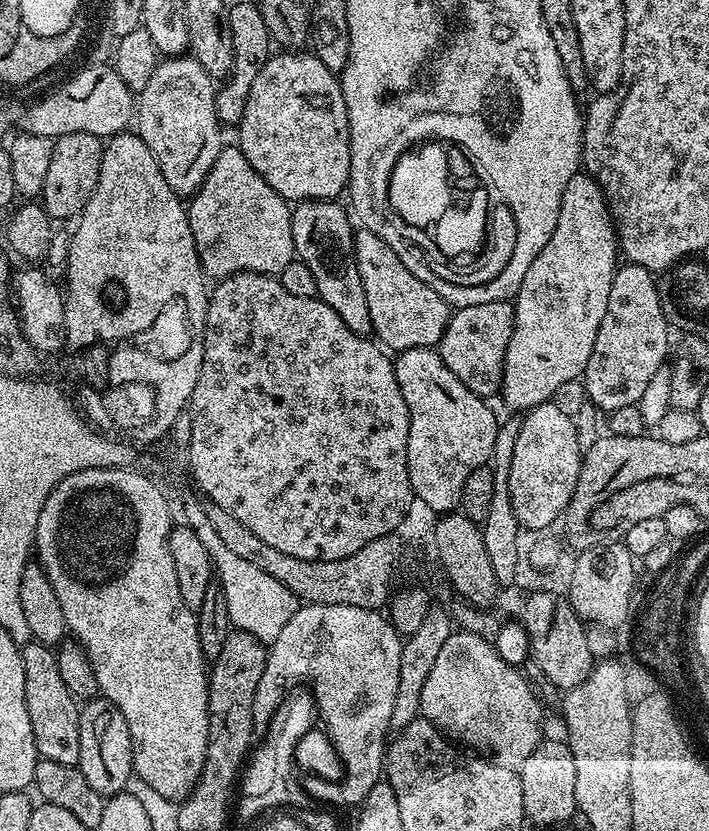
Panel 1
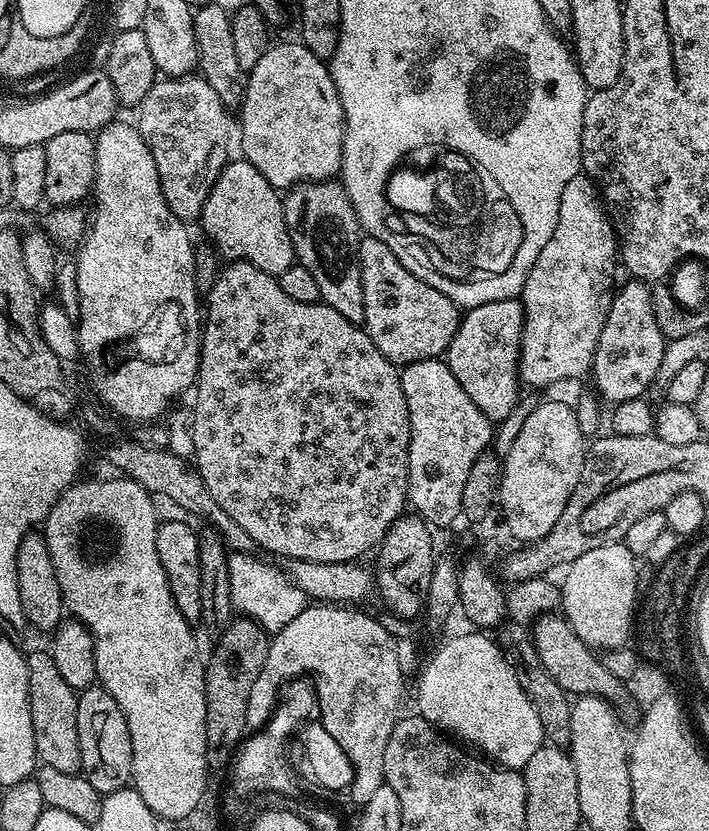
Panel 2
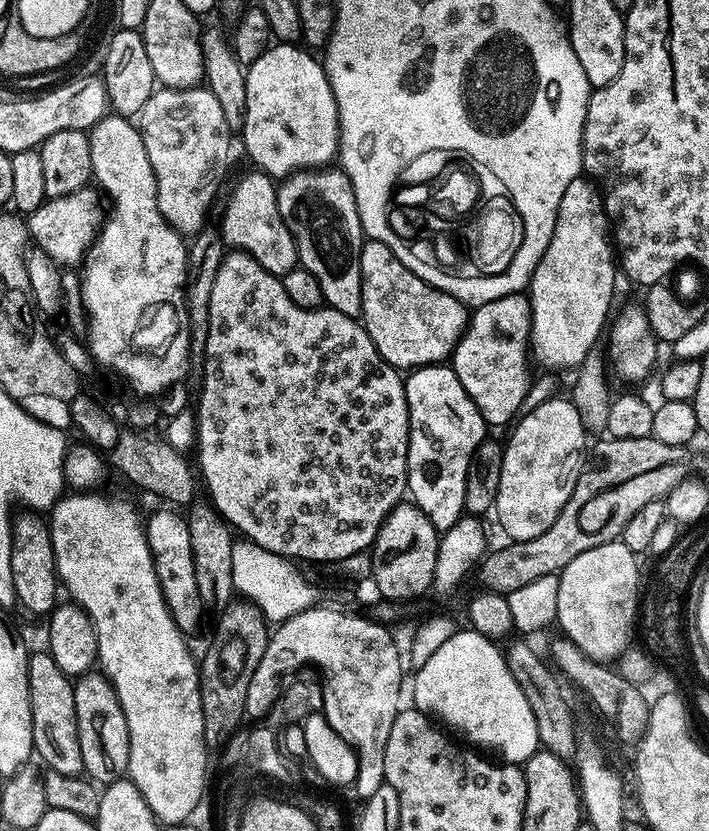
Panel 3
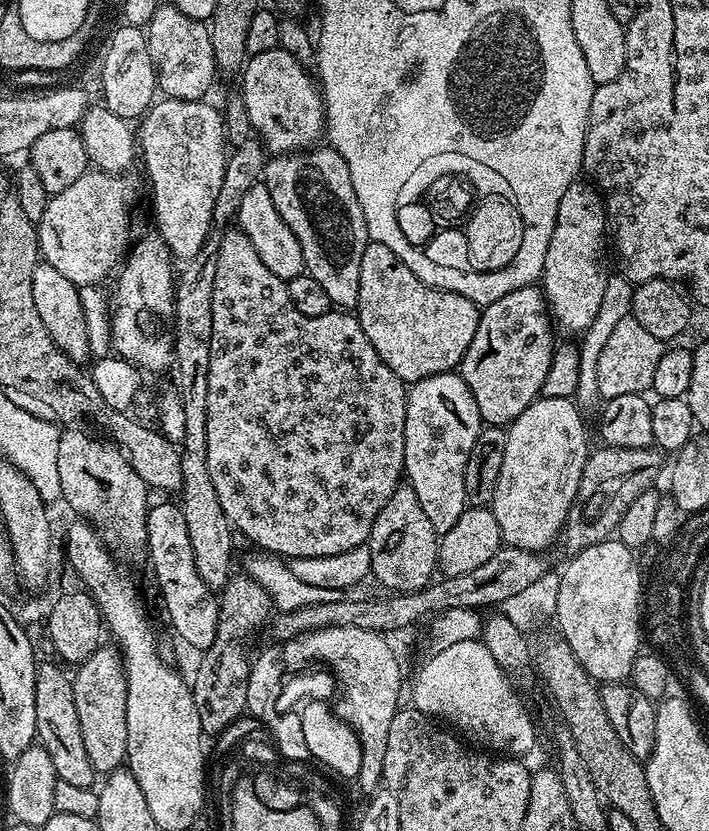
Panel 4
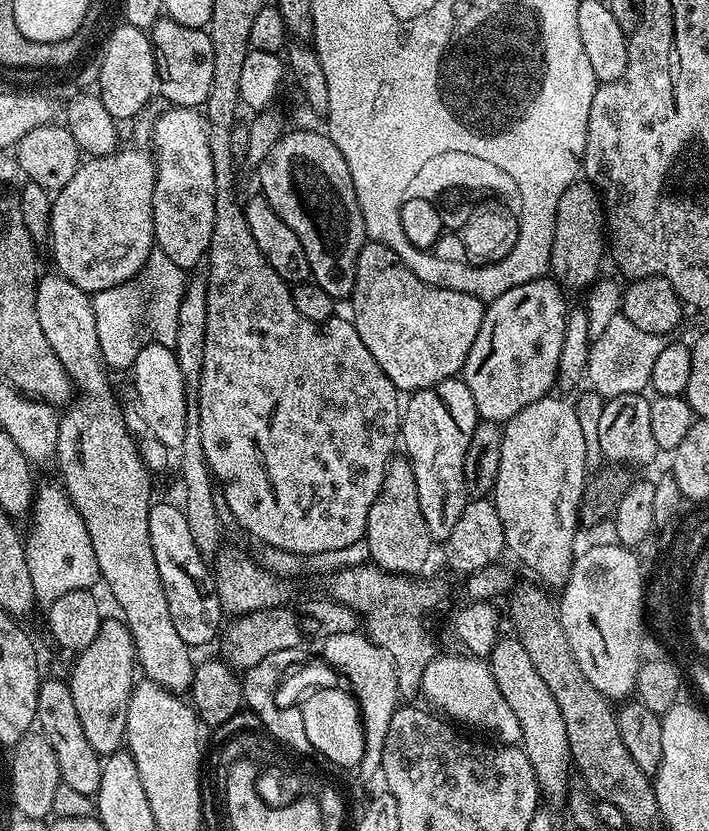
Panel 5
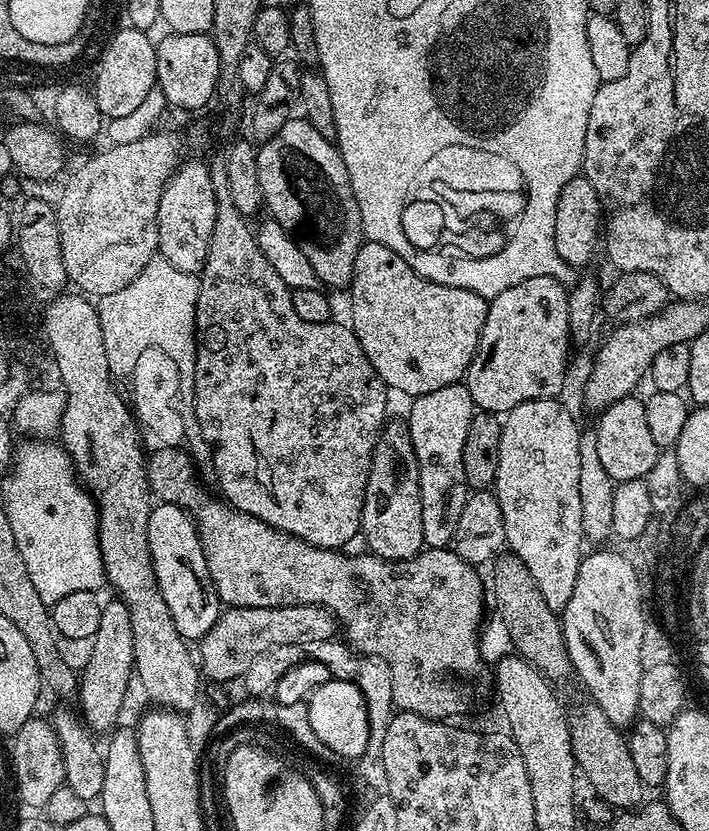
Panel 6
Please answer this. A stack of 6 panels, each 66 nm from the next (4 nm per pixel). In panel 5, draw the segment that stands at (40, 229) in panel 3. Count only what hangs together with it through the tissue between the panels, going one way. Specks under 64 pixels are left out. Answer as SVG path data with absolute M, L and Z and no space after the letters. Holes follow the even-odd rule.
M128 148L119 149L108 156L89 157L85 159L74 177L62 188L60 192L55 193L52 201L51 226L49 228L50 245L52 244L52 256L57 266L57 273L66 277L70 282L74 282L83 292L93 294L96 292L110 289L116 285L131 281L136 278L139 272L147 262L149 254L155 247L155 236L153 234L153 182L155 180L155 159L149 151L136 150Z

